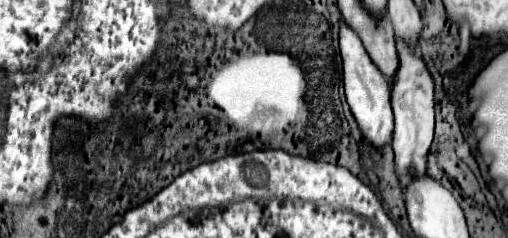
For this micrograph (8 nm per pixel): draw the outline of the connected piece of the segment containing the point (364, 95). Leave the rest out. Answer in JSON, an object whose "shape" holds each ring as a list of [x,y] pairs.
{"shape":[[[341,25],[339,31],[339,47],[343,57],[343,83],[345,83],[345,97],[351,107],[351,113],[371,147],[381,151],[393,137],[393,111],[391,111],[391,91],[387,87],[387,79],[375,67],[371,57],[367,55],[359,35],[349,27]]]}

